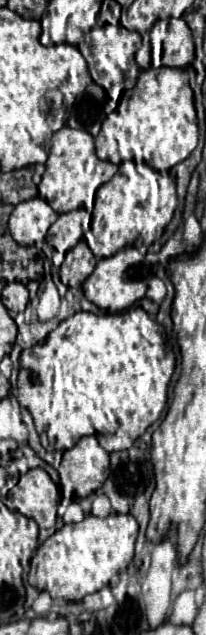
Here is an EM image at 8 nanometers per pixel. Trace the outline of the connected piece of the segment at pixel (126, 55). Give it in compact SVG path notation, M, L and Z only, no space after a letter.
M102 25L102 27L94 27L90 31L90 51L92 51L92 57L96 61L96 67L94 67L94 81L106 89L106 93L110 97L120 97L122 91L128 91L136 85L136 79L140 75L140 67L136 65L134 61L134 55L136 51L140 49L142 45L142 37L140 33L136 31L128 31L124 29L122 25Z

